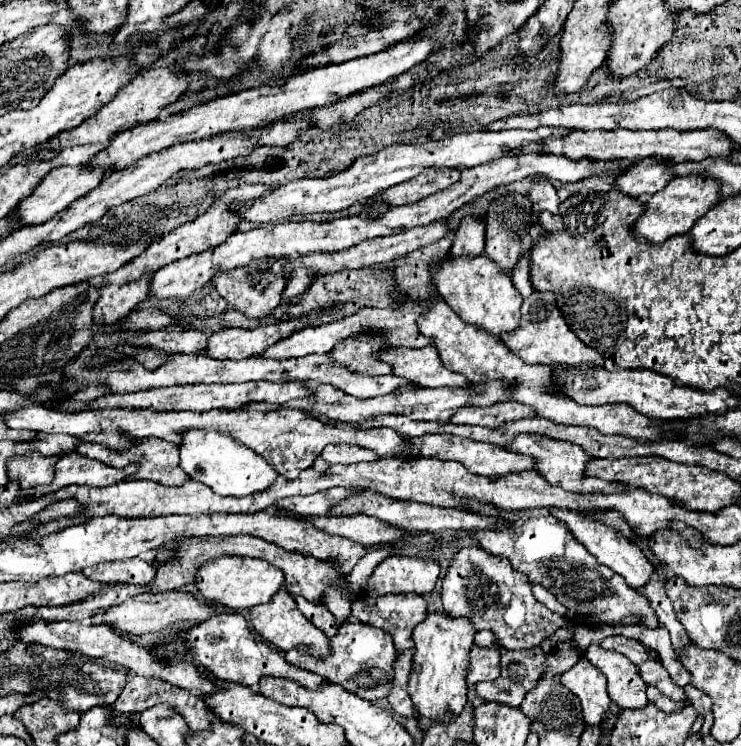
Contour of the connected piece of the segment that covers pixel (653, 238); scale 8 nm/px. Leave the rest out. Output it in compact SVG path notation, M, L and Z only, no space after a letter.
M699 174L675 176L667 182L667 186L661 192L649 196L649 200L645 202L645 212L631 226L631 234L635 238L645 236L647 242L661 244L675 234L685 234L693 226L693 222L701 218L701 214L705 214L717 202L719 202L719 186L713 180L703 178Z

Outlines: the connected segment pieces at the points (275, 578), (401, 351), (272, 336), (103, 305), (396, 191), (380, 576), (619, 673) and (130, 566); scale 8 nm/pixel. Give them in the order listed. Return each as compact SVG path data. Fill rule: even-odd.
M219 556L201 566L201 570L195 576L195 584L207 602L219 602L229 608L251 608L269 602L269 598L283 588L285 576L279 568L265 560Z
M399 346L399 348L391 348L389 352L379 354L379 358L393 366L393 374L409 378L411 382L425 386L425 388L469 386L463 374L451 372L441 364L441 358L435 346L425 346L419 350Z
M295 320L291 324L281 324L281 326L259 326L253 330L245 330L245 328L225 328L225 330L217 330L209 336L205 354L209 358L217 358L217 360L225 360L225 358L249 358L249 356L257 356L265 346L275 344L277 340L301 330L305 326L305 322Z
M149 272L141 280L125 286L103 286L97 302L93 304L93 322L109 326L127 316L139 302L147 298L147 280L151 276L153 274Z
M429 168L429 170L423 170L419 176L381 192L379 198L385 198L389 206L415 204L431 194L437 194L453 186L459 178L461 178L461 170L457 168Z
M409 556L385 558L367 578L365 592L369 596L385 594L425 594L435 588L439 564L435 560L421 560Z
M595 642L587 648L585 658L607 676L609 698L619 708L639 710L647 706L647 684L643 682L639 668L627 656L601 650L601 646Z
M129 558L121 562L103 562L101 566L89 566L89 570L83 570L83 574L95 582L103 584L151 584L155 578L155 568L141 558Z

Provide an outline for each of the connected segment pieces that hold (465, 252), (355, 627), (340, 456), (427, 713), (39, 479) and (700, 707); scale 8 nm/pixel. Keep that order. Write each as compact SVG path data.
M465 216L459 224L459 230L455 232L455 242L451 246L451 258L471 256L477 258L483 254L485 246L485 224L479 218Z
M345 622L345 626L339 628L337 636L331 638L331 656L321 662L319 658L311 658L307 650L291 650L285 654L285 660L293 666L307 668L311 672L317 672L329 682L341 684L345 690L359 694L359 698L365 698L369 702L381 700L389 694L391 682L393 682L393 660L397 658L397 650L393 646L393 638L383 632L381 628L363 624L363 622Z
M327 446L311 468L315 472L325 472L335 464L355 464L369 460L377 460L377 456L371 450L363 450L359 446Z
M433 612L427 614L427 618L413 630L413 640L415 640L415 656L413 656L413 674L409 680L409 694L411 700L419 712L419 724L423 730L431 726L433 720L445 720L445 712L451 710L453 714L459 714L459 710L467 702L467 684L465 684L465 674L469 666L469 650L473 646L477 630L473 628L473 622L469 618L455 618L445 612Z
M27 454L25 458L15 458L9 462L9 478L15 478L21 486L21 492L29 492L35 486L51 484L55 478L57 456Z
M685 686L685 692L687 692L689 702L695 706L695 710L697 710L699 714L711 712L711 698L709 698L705 692L701 692L701 690L695 688L695 686Z

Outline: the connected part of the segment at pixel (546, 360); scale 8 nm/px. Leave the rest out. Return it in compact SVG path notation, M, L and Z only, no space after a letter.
M535 290L529 298L525 298L523 306L521 306L521 326L517 328L517 332L507 334L503 338L503 342L513 354L517 354L519 358L523 358L529 364L547 364L547 366L551 366L551 364L579 366L583 362L603 364L603 356L597 350L585 346L573 334L573 330L567 326L553 292L537 292Z

